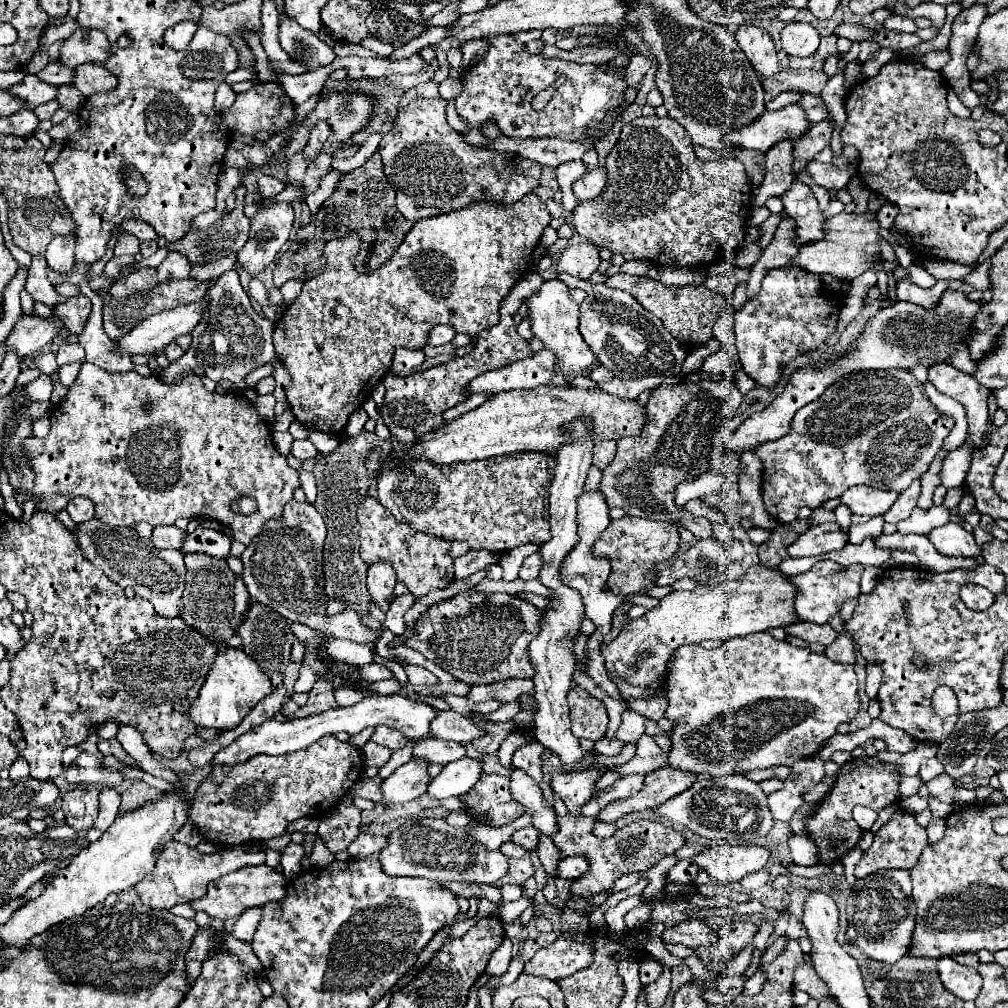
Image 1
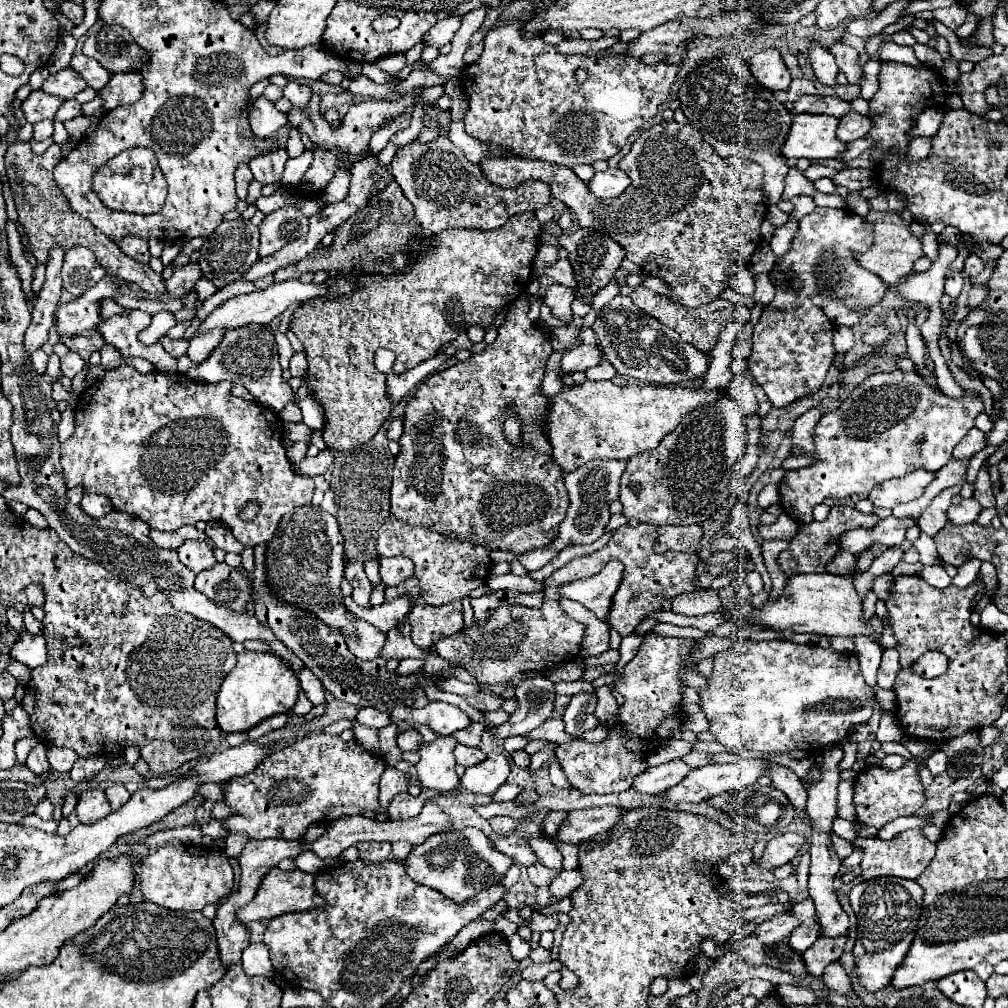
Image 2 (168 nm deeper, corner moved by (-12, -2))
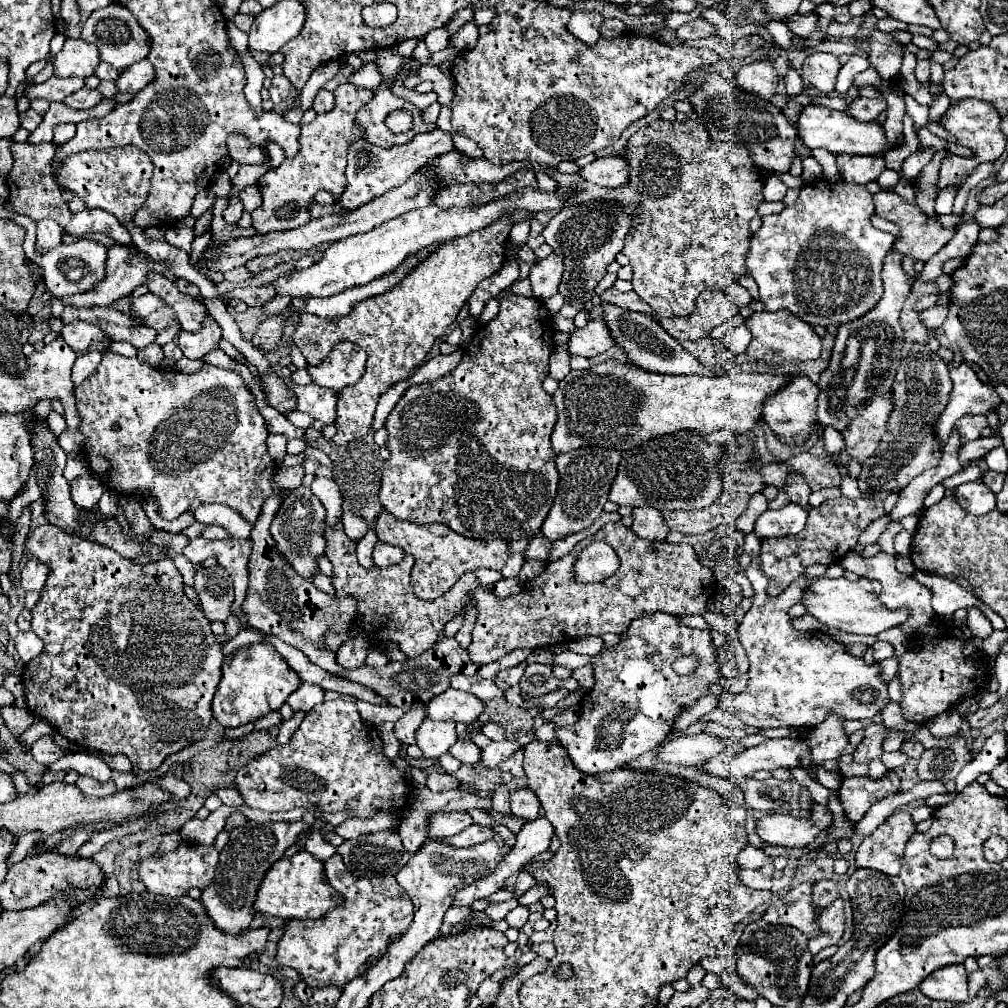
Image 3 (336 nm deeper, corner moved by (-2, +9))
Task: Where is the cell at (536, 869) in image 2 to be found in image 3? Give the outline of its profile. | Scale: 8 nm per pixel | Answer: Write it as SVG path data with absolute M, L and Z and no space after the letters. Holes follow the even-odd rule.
M520 870L518 880L516 880L516 884L514 884L514 894L516 894L516 898L518 898L518 896L522 896L528 888L532 888L532 884L534 884L534 878L530 876L530 872Z

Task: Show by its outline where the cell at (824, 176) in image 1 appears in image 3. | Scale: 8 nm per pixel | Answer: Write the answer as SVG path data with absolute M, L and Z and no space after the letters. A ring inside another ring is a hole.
M836 156L836 164L840 170L840 176L846 182L854 184L868 184L874 182L880 172L886 168L882 156Z

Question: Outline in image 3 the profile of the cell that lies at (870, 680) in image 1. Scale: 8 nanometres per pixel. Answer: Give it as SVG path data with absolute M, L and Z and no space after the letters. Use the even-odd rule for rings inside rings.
M876 642L872 646L872 650L874 650L874 660L876 662L882 662L882 660L886 660L886 658L890 658L894 654L892 644L888 644L888 642Z

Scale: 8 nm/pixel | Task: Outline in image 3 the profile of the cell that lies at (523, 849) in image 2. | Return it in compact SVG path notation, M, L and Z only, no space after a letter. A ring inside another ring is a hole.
M472 824L470 828L462 830L458 836L452 836L450 840L442 840L444 844L450 844L452 848L470 848L474 844L480 844L480 842L486 842L490 840L494 834L492 828L484 828L484 826L478 826L478 824Z

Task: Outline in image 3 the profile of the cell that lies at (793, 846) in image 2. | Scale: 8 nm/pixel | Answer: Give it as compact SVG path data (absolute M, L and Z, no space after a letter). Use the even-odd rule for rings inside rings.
M814 806L810 818L792 818L790 814L766 814L756 820L756 834L772 844L784 848L804 848L832 824L828 806Z

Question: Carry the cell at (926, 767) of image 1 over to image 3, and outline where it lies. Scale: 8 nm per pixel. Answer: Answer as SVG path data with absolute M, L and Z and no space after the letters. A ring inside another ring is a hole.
M910 738L910 740L906 740L906 742L900 746L900 752L904 752L908 758L920 758L922 752L924 752L924 746L922 746L918 740Z

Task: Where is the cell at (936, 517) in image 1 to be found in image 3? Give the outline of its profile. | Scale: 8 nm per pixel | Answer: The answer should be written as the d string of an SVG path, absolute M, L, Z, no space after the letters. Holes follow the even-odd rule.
M981 481L967 482L960 485L956 489L956 499L966 512L970 512L974 516L988 514L996 508L996 496Z

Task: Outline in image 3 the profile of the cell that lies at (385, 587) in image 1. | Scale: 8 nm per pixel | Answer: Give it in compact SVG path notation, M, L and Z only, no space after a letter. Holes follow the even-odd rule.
M376 542L376 546L374 546L374 564L376 564L378 568L394 566L394 564L398 564L402 558L404 558L402 548L390 546L390 544L386 544L386 542Z

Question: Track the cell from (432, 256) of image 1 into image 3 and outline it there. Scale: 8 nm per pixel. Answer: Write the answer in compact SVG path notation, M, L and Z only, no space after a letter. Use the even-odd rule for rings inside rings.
M502 216L498 222L446 242L442 248L422 260L394 290L362 300L354 306L352 314L338 320L322 320L312 314L300 316L300 326L294 332L294 342L304 354L308 366L320 366L328 352L338 342L354 342L366 350L366 374L358 383L349 386L338 396L338 434L332 438L336 444L362 440L362 436L374 434L370 424L382 392L400 380L406 380L414 368L418 368L436 338L456 320L464 302L472 296L476 286L496 274L504 262L504 248L510 234L510 216Z

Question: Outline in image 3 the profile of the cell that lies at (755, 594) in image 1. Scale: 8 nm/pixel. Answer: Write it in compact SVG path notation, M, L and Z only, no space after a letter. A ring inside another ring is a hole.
M814 578L812 586L806 592L806 598L802 602L808 608L808 614L818 618L828 628L838 628L838 630L854 632L854 634L878 636L880 632L894 628L894 626L900 626L910 618L910 608L890 610L878 600L878 596L874 592L870 592L862 584L850 582L846 578L836 578L836 580Z

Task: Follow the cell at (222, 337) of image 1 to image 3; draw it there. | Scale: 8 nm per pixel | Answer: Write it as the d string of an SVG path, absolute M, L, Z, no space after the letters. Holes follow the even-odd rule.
M318 384L308 386L290 386L292 392L298 398L298 410L304 414L310 414L314 420L320 420L324 424L334 424L336 420L336 402L338 392L322 388Z

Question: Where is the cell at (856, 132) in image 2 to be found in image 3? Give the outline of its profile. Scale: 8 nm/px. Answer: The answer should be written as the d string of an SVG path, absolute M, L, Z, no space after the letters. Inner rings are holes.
M856 98L850 104L850 116L854 116L860 122L872 122L886 110L884 98Z

